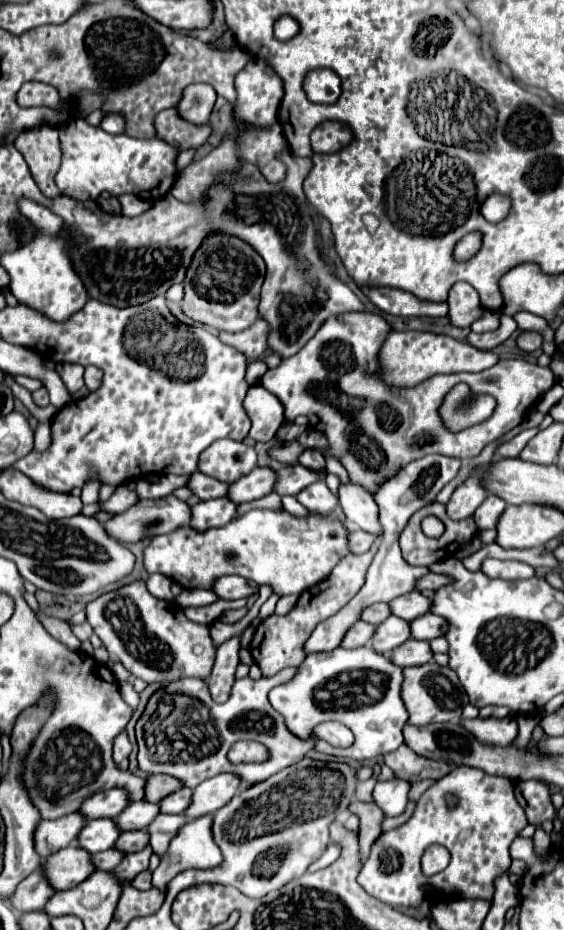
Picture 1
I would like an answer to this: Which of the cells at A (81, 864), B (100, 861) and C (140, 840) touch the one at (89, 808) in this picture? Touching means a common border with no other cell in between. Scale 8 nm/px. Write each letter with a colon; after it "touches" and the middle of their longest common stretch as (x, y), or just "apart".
A: apart
B: apart
C: apart

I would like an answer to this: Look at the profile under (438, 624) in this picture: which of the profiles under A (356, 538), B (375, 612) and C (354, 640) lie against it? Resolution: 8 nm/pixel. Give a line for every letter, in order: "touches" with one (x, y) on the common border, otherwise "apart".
A: apart
B: apart
C: apart

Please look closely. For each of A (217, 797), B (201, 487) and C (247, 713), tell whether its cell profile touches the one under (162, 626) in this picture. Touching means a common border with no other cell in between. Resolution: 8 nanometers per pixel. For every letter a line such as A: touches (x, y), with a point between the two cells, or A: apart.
A: apart
B: apart
C: touches (186, 677)

